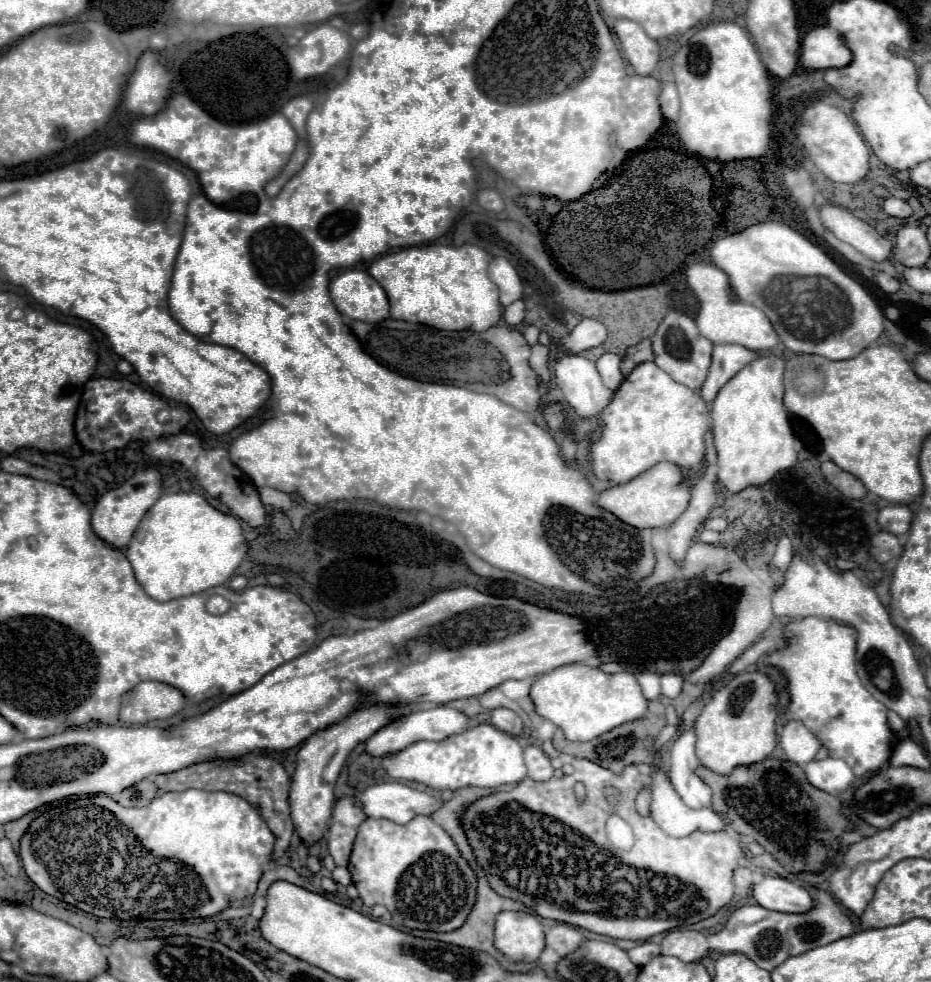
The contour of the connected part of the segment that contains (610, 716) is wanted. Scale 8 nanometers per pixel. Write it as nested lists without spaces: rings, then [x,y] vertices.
[[[566,664],[538,676],[530,688],[530,700],[536,714],[556,724],[570,742],[592,740],[624,722],[642,718],[648,710],[634,674],[606,674],[598,666],[586,664]]]

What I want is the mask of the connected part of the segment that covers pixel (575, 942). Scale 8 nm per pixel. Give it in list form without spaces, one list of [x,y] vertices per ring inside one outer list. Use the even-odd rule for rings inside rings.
[[[556,924],[546,930],[546,946],[556,950],[560,956],[576,950],[582,940],[584,936],[580,934],[580,928],[574,928],[570,924]]]

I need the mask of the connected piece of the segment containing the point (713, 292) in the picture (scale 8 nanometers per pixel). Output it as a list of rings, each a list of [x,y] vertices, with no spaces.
[[[694,262],[686,270],[686,280],[690,290],[696,294],[700,302],[700,310],[696,316],[696,326],[700,328],[700,334],[704,334],[708,340],[714,344],[724,344],[724,342],[736,342],[742,344],[750,350],[772,350],[780,338],[776,330],[772,328],[768,316],[764,314],[762,308],[738,302],[730,290],[728,276],[722,270],[716,270],[712,262]]]

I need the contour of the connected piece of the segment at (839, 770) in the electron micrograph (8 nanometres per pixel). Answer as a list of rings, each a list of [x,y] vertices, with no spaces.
[[[840,758],[812,760],[802,766],[808,782],[824,792],[842,792],[854,782],[852,768]]]

